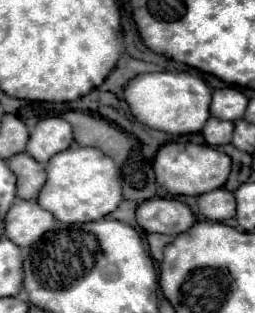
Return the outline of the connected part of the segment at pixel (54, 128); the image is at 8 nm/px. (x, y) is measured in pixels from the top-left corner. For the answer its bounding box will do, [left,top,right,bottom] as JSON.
[27,118,73,162]

